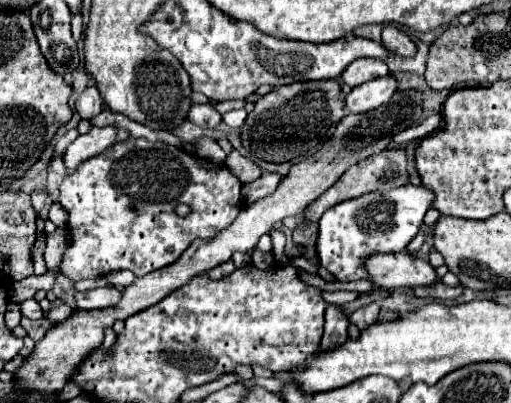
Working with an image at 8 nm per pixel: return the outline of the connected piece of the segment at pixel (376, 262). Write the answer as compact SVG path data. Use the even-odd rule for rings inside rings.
M408 252L394 254L376 254L366 260L366 270L376 288L414 288L414 286L430 286L440 278L436 268L430 262L420 260Z

